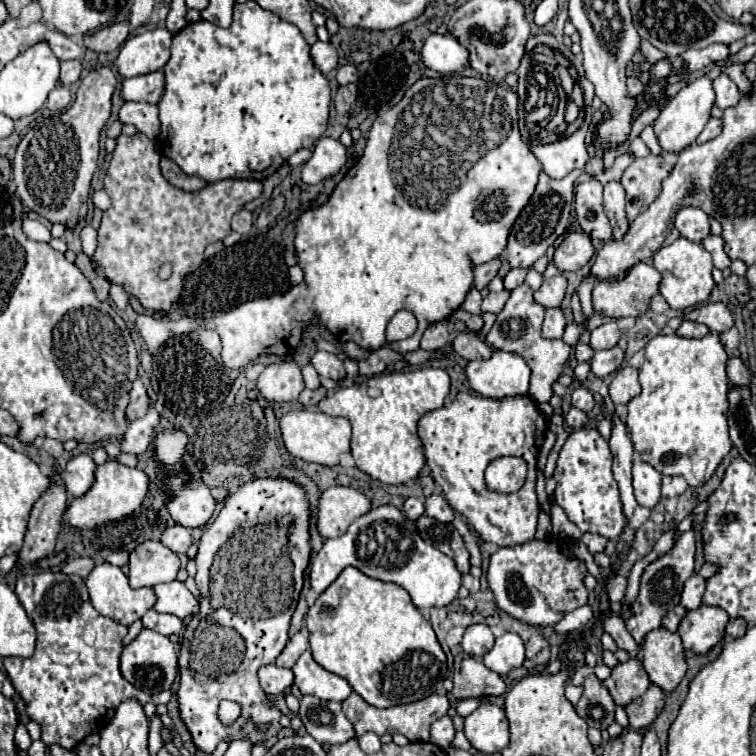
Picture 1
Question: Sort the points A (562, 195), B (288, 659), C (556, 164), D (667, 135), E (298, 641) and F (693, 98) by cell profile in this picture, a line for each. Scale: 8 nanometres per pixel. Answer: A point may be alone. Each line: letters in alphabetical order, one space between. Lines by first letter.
A
B E
C
D F

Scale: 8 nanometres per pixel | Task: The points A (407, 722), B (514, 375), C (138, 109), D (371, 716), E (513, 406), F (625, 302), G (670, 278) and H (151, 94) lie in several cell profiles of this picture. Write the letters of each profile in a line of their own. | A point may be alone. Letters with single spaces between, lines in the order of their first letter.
A D
B
C
E
F
G
H

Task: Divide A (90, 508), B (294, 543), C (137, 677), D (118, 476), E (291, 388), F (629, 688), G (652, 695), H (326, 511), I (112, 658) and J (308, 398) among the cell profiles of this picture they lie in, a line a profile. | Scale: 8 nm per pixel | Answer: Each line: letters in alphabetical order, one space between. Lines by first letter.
A D
B
C
E
F
G
H
I
J

